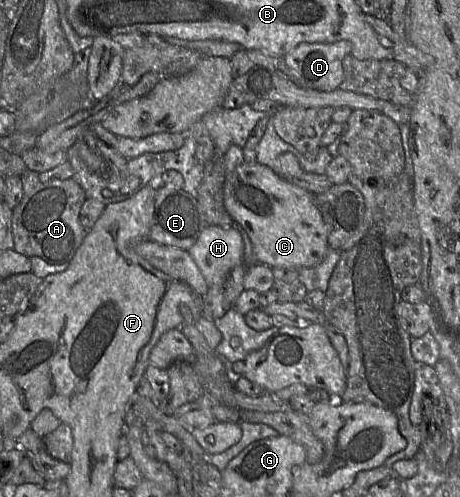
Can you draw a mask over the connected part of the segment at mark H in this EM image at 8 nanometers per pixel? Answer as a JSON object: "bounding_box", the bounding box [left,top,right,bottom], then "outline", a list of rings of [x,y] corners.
{"bounding_box":[188,226,244,287],"outline":[[[206,226],[188,250],[209,287],[224,287],[229,273],[244,263],[242,235],[235,227]]]}

